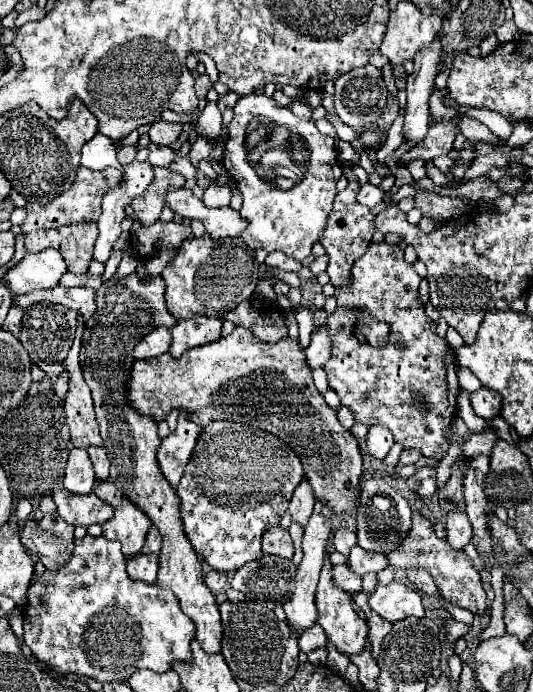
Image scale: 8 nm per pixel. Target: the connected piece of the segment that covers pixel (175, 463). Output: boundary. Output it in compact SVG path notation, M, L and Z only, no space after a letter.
M181 413L179 421L177 421L177 429L161 441L161 447L157 451L159 467L173 487L177 487L177 483L183 475L183 469L185 469L187 461L191 459L195 441L201 431L203 429L199 425L195 425L187 417L187 413Z

